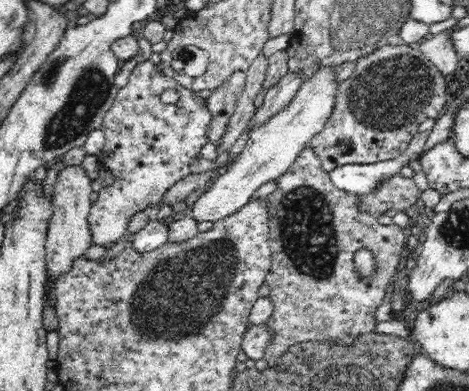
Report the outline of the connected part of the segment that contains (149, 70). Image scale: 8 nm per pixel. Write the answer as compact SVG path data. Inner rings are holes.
M140 58L130 74L129 82L119 89L114 105L103 119L100 129L105 135L105 146L99 158L101 167L109 169L115 180L109 188L102 188L98 192L97 200L90 207L88 221L91 241L97 245L109 245L119 241L128 233L127 223L136 213L147 209L153 203L162 202L167 189L191 174L189 167L192 159L196 158L201 148L209 142L207 133L211 127L211 112L207 108L207 101L200 98L198 93L181 87L171 76L164 74L161 67L159 68L151 60ZM167 89L175 89L179 93L179 99L173 105L165 105L159 97Z

